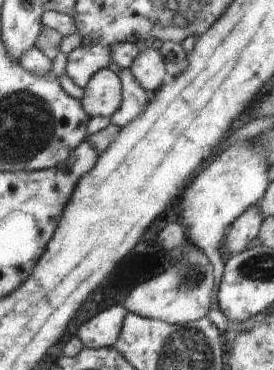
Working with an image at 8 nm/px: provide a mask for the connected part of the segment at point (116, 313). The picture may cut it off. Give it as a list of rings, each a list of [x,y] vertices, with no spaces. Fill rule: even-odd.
[[[121,304],[113,305],[86,321],[84,325],[80,325],[76,335],[83,343],[83,347],[112,347],[120,335],[127,312]]]

